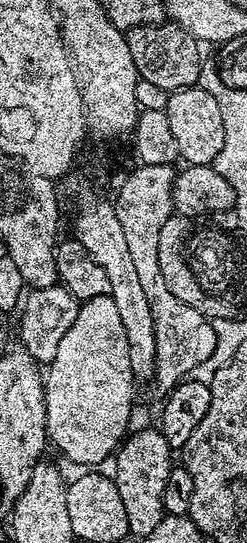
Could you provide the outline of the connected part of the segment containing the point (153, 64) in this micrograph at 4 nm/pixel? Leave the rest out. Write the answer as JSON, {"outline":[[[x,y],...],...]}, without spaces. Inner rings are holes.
{"outline":[[[175,23],[163,25],[143,25],[127,30],[124,34],[126,47],[130,47],[130,55],[134,58],[137,78],[146,83],[155,83],[169,94],[175,89],[189,89],[200,79],[201,42],[196,40],[182,27]]]}

